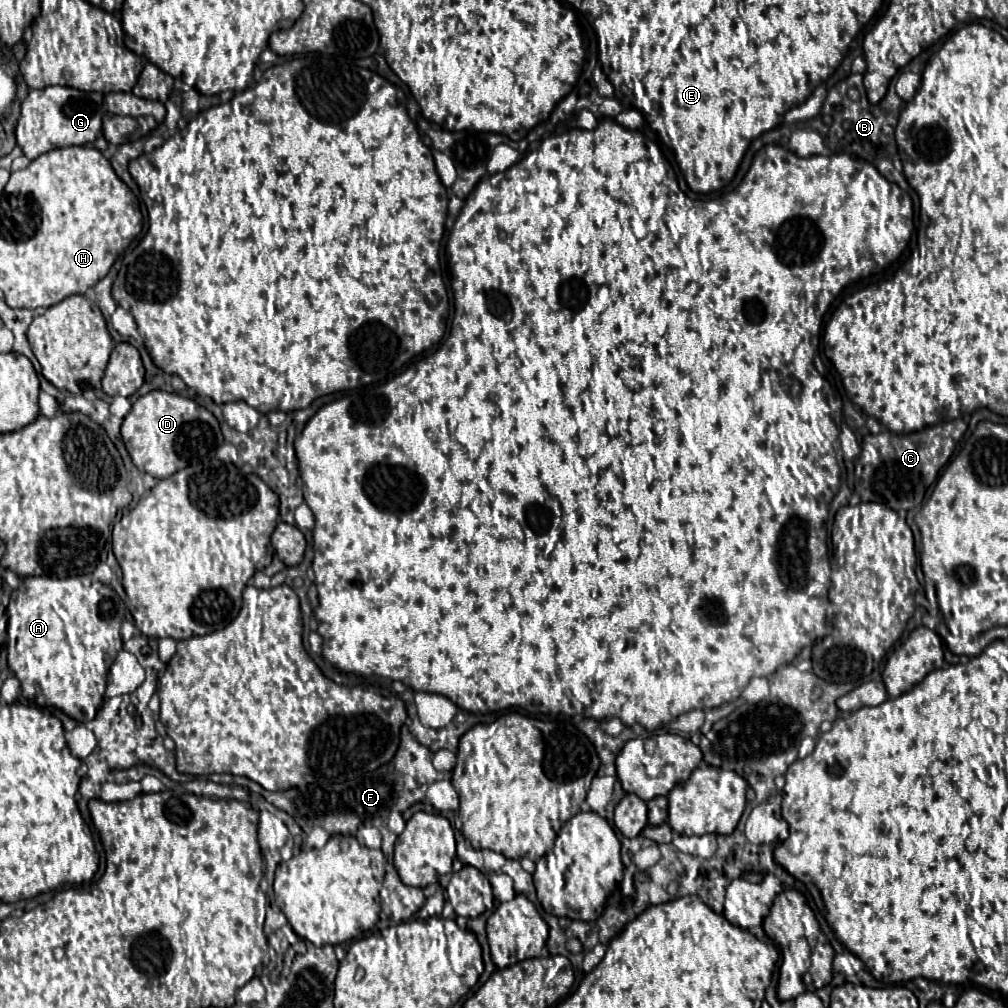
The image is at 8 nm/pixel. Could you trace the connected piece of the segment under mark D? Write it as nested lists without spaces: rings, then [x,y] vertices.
[[[151,390],[139,396],[121,424],[121,438],[133,464],[155,478],[169,478],[177,470],[213,458],[223,444],[223,434],[217,418],[195,400],[175,392]]]

